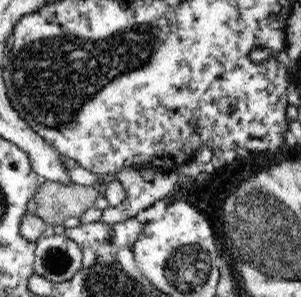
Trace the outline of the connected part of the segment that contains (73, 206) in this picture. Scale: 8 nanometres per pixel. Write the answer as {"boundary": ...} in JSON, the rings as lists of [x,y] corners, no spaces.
{"boundary":[[[42,181],[38,191],[34,194],[36,213],[39,218],[44,220],[46,225],[56,227],[62,225],[71,217],[81,217],[88,208],[94,207],[98,196],[101,195],[103,195],[103,190],[100,186],[81,186],[73,183]]]}

